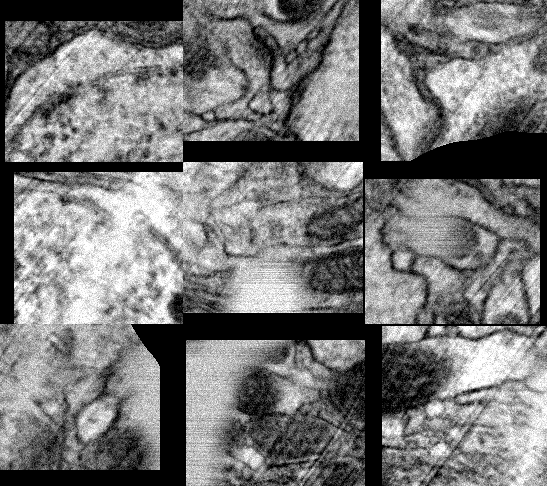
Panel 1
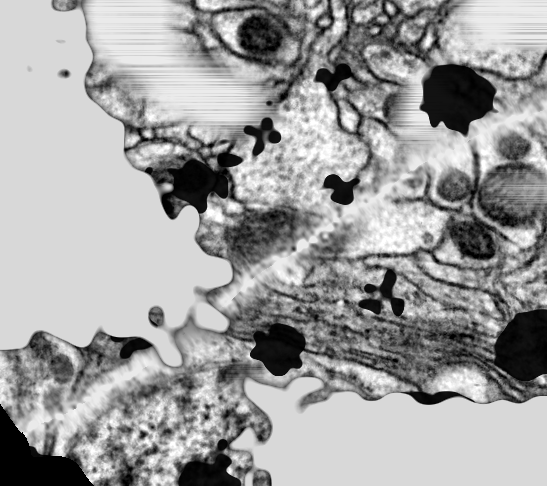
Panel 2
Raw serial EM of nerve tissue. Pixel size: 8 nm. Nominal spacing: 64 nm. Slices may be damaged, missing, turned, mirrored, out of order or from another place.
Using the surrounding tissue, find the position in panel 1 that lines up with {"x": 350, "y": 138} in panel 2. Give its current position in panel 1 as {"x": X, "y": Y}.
{"x": 404, "y": 279}

